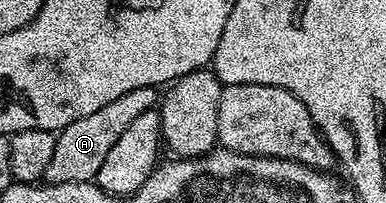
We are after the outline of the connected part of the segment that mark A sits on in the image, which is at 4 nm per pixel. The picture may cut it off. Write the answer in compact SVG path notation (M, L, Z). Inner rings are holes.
M138 88L129 94L121 94L114 102L101 106L94 114L86 118L77 118L77 122L69 122L69 126L60 128L53 146L53 159L45 169L43 180L49 184L65 186L69 182L94 181L97 170L101 170L109 150L117 143L117 138L125 134L129 122L137 118L137 114L152 111L160 103L161 92L159 88Z

